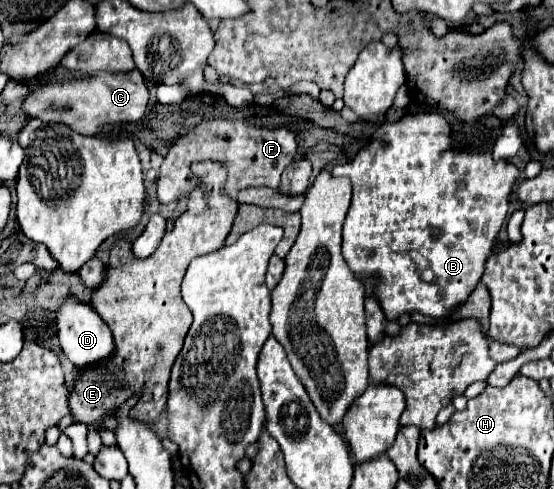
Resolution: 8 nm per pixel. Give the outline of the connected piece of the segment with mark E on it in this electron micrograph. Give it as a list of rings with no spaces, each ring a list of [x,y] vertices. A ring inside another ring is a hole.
[[[198,163],[196,169],[202,169],[202,185],[190,195],[188,209],[174,221],[172,233],[164,235],[150,257],[138,259],[126,239],[118,239],[110,247],[110,263],[104,281],[92,291],[90,303],[114,335],[114,353],[86,371],[76,369],[76,379],[68,393],[70,417],[74,423],[96,427],[116,419],[116,407],[120,407],[132,391],[142,393],[142,399],[138,399],[130,413],[146,425],[154,425],[166,407],[170,369],[192,323],[192,313],[180,297],[184,271],[194,257],[218,251],[224,245],[238,209],[234,199],[220,195],[226,171],[218,163]]]

